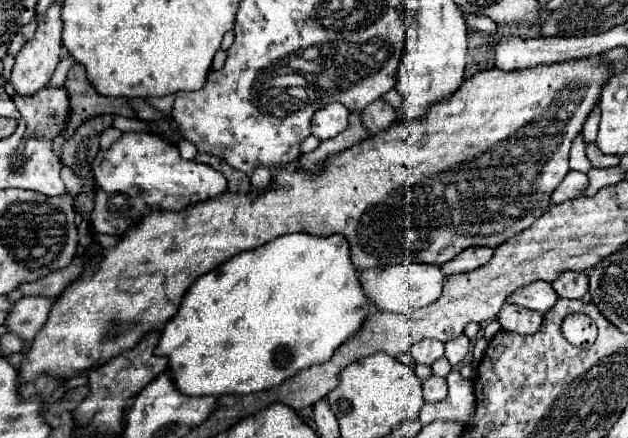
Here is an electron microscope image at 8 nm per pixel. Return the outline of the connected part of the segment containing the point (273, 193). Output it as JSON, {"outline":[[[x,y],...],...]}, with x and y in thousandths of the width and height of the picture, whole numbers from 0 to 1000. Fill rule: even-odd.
{"outline":[[[941,128],[941,132],[922,132],[916,142],[893,142],[893,146],[877,146],[877,151],[849,151],[849,155],[833,155],[833,160],[795,160],[795,155],[782,155],[782,160],[766,160],[760,169],[753,169],[750,178],[744,178],[737,187],[737,196],[712,228],[696,233],[686,242],[683,260],[667,274],[664,283],[645,283],[645,279],[629,279],[629,288],[623,288],[619,297],[613,297],[613,306],[607,301],[604,311],[584,315],[575,329],[527,356],[527,365],[518,370],[514,388],[508,397],[492,397],[482,388],[470,388],[470,420],[463,429],[457,425],[428,425],[409,443],[368,443],[358,438],[349,452],[330,457],[330,461],[317,461],[307,466],[288,484],[240,484],[234,489],[218,516],[212,516],[196,548],[183,562],[167,571],[158,589],[154,603],[145,603],[135,626],[116,644],[88,689],[75,740],[62,753],[62,763],[53,776],[49,804],[40,813],[33,840],[30,840],[30,872],[40,868],[56,868],[62,854],[78,854],[78,858],[94,858],[94,863],[116,863],[123,854],[139,854],[145,840],[164,836],[170,831],[177,817],[209,799],[231,763],[237,763],[240,753],[260,753],[263,735],[269,735],[269,726],[275,726],[285,708],[285,694],[295,676],[295,667],[301,662],[301,653],[323,626],[342,616],[346,607],[352,607],[355,598],[361,598],[365,589],[371,589],[381,575],[390,571],[403,571],[412,566],[451,534],[463,534],[463,530],[486,530],[486,534],[498,534],[498,539],[527,539],[527,534],[546,534],[553,539],[556,566],[559,566],[559,598],[562,607],[575,621],[581,612],[597,612],[597,607],[616,607],[616,603],[635,603],[635,598],[686,598],[686,603],[709,603],[712,594],[725,589],[728,580],[734,580],[740,566],[750,562],[779,562],[788,566],[795,562],[795,553],[804,553],[807,543],[833,530],[836,521],[842,521],[858,489],[865,489],[865,479],[874,470],[877,461],[877,443],[887,429],[887,420],[900,406],[900,397],[906,393],[906,338],[912,315],[925,301],[935,265],[944,256],[944,247],[954,237],[954,215],[960,205],[960,196],[967,192],[973,164],[973,146],[963,142],[957,128]]]}

